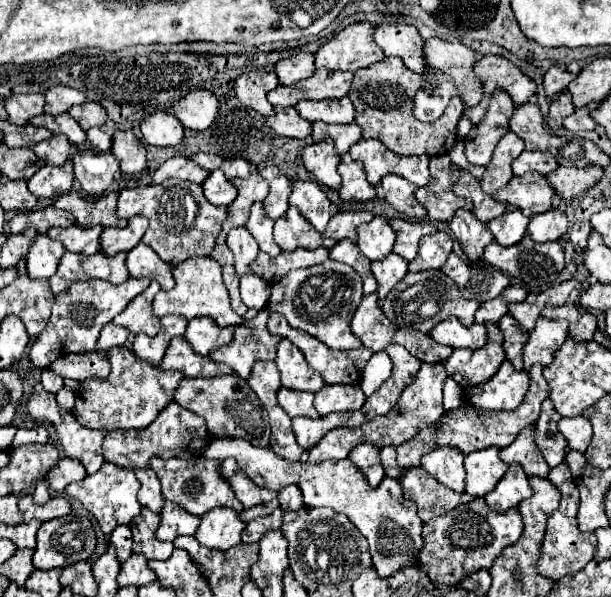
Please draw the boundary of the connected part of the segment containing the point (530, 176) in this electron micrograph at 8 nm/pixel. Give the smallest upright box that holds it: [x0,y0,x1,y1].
[492,173,554,215]

